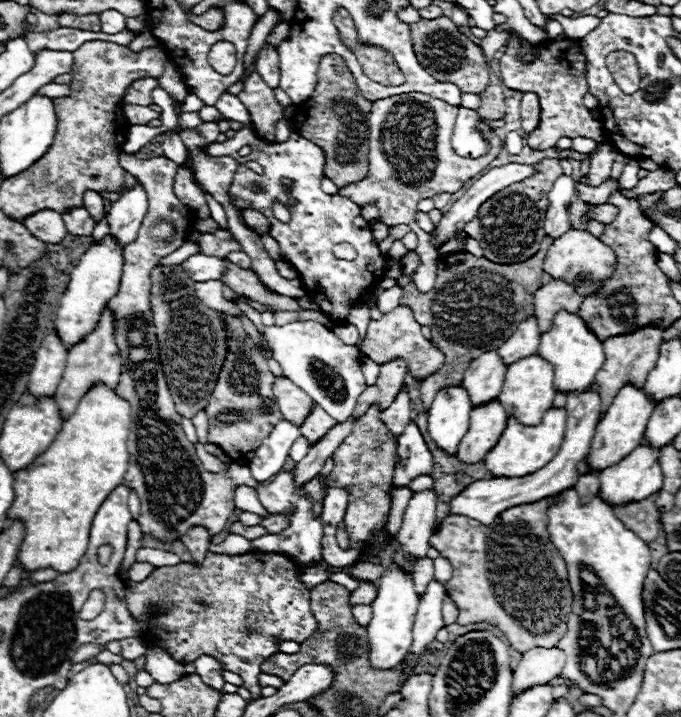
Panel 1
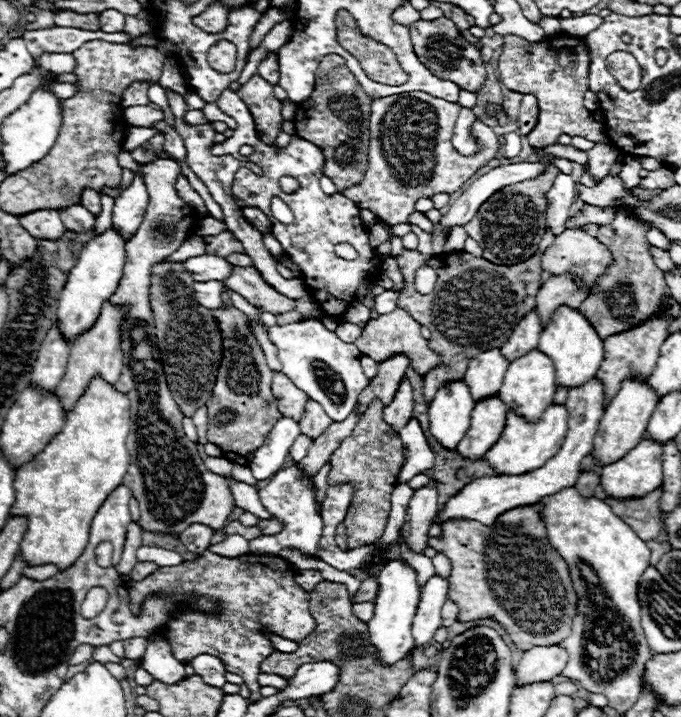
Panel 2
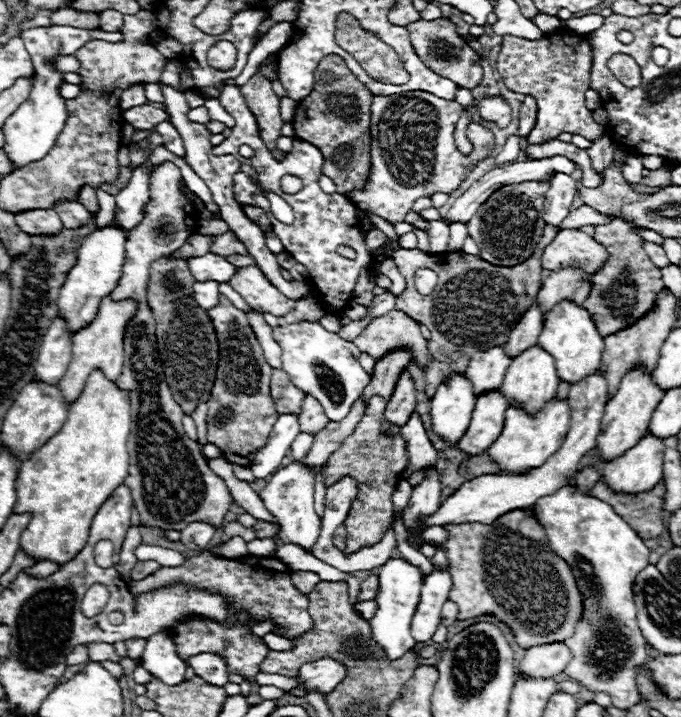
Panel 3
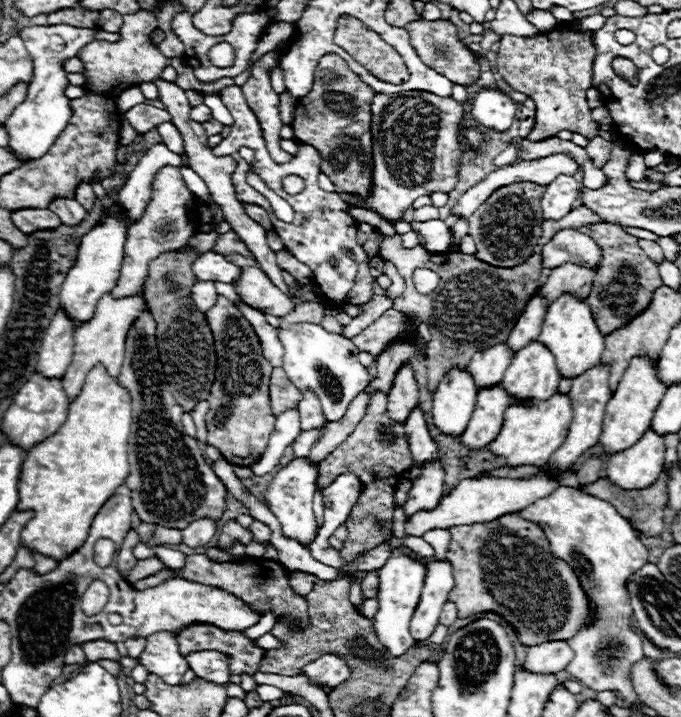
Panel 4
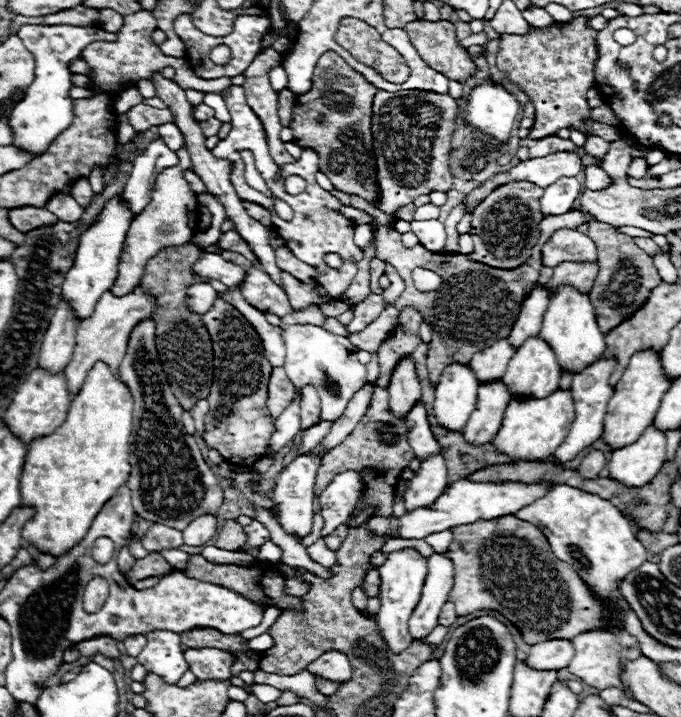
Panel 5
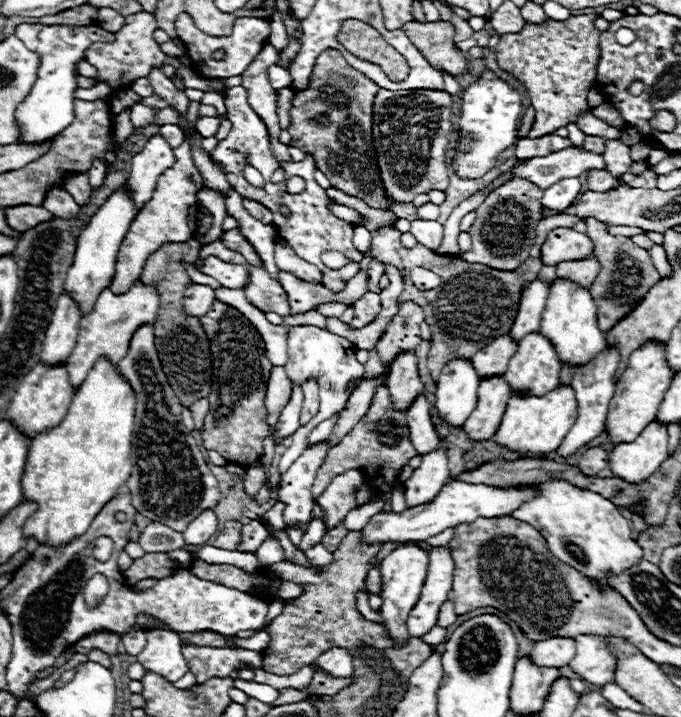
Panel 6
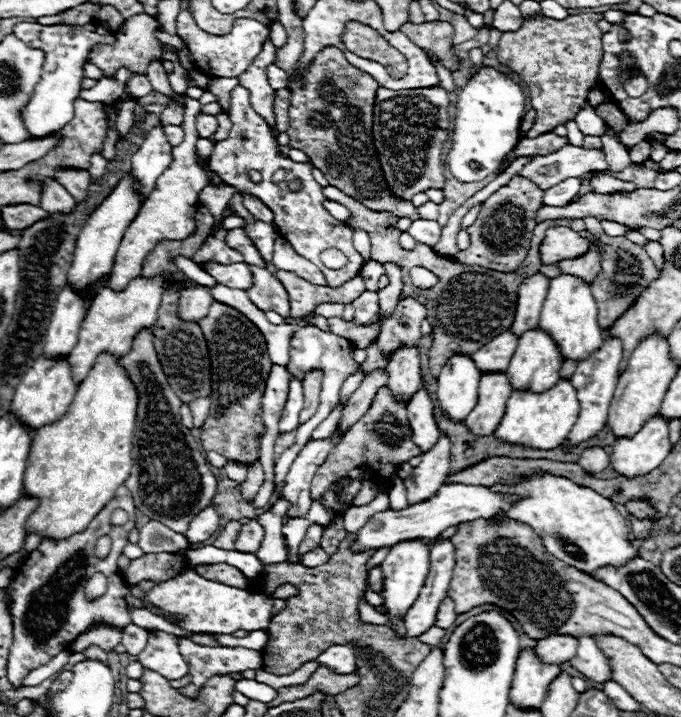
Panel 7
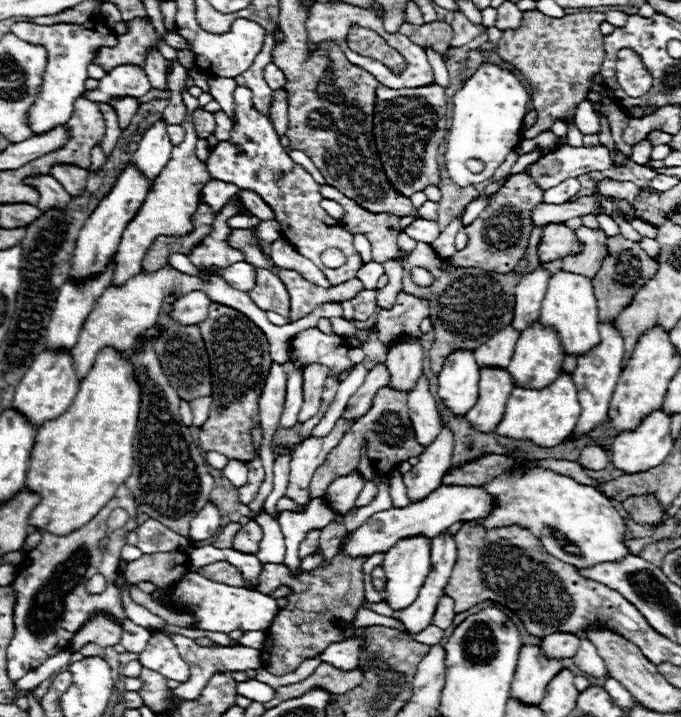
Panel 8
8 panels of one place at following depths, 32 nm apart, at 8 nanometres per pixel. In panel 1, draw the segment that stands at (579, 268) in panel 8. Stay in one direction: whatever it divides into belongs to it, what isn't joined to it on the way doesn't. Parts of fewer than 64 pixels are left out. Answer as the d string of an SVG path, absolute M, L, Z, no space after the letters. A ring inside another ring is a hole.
M552 278L548 284L544 284L534 296L534 314L538 318L540 332L548 330L556 310L562 310L562 308L578 310L582 300L584 300L584 296L580 296L574 290L574 286L566 284L564 280Z

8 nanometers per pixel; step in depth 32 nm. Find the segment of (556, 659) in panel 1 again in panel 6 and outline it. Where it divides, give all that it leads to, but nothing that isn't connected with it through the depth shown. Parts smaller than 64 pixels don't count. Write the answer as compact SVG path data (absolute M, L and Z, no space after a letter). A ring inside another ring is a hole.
M552 636L548 640L540 640L532 648L532 658L540 666L564 666L570 662L570 658L576 654L576 642L574 638L562 638Z

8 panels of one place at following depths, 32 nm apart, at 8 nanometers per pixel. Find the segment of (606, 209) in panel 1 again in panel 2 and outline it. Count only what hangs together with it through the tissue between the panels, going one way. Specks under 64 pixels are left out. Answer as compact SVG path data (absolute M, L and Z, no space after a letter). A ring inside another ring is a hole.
M584 206L576 216L566 220L568 228L578 228L578 226L586 226L586 224L608 224L614 220L614 210L596 210L592 206Z

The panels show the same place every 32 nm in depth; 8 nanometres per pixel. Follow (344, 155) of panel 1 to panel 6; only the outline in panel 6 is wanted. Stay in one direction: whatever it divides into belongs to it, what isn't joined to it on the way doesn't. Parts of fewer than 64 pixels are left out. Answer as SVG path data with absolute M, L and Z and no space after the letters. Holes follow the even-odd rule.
M324 50L316 58L308 88L294 90L288 128L292 136L290 146L312 154L316 168L344 194L364 200L370 208L392 210L398 218L416 220L416 206L412 202L390 206L380 182L380 168L372 146L372 106L376 92L376 82L352 68L338 50Z

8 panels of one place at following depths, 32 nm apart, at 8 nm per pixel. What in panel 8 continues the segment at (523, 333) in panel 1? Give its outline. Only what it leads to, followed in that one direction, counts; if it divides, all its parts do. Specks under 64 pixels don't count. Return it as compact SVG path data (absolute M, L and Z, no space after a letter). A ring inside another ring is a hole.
M538 266L536 270L524 274L520 284L516 286L516 300L514 300L514 320L512 324L516 326L518 332L528 328L532 320L540 318L540 308L542 300L546 296L546 286L550 280L550 272Z

